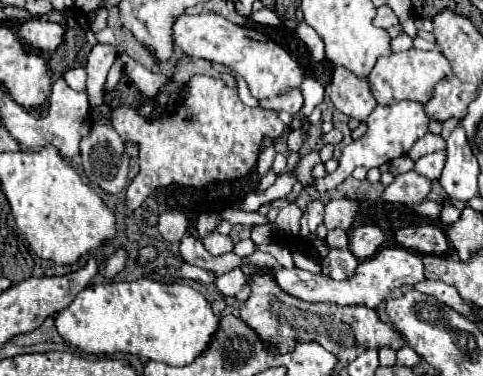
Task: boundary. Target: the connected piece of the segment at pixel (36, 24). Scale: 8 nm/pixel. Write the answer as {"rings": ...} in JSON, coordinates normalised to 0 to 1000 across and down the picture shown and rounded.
{"rings":[[[66,51],[66,56],[54,56],[41,72],[37,93],[75,130],[112,136],[133,104],[133,77],[120,61],[108,61],[108,56]]]}

